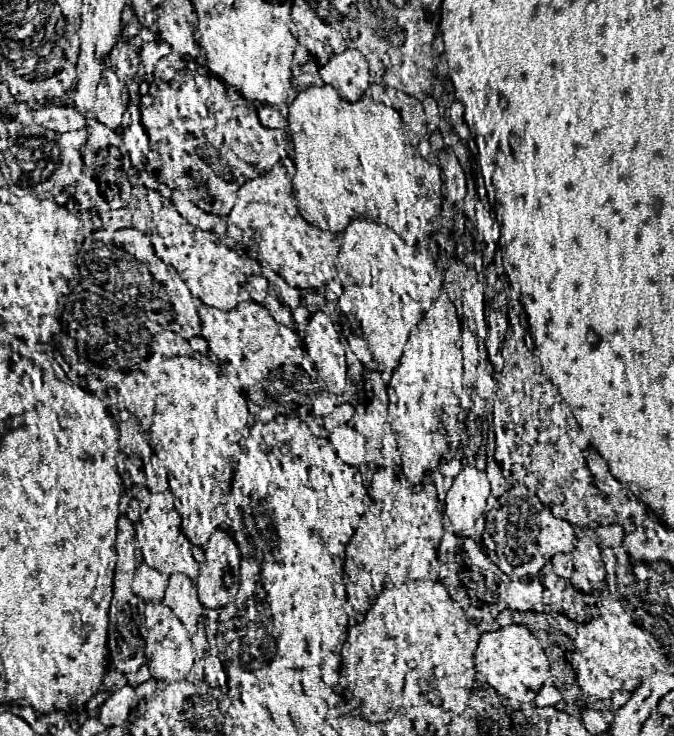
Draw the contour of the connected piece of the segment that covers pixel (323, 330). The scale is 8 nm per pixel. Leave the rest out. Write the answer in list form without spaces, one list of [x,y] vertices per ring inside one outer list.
[[[318,310],[312,314],[304,332],[304,348],[314,362],[322,382],[332,394],[340,394],[344,388],[338,386],[346,384],[346,358],[334,326],[326,314]]]

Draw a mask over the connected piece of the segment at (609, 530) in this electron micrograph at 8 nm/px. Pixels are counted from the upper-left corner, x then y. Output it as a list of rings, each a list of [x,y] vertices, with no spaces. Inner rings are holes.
[[[618,524],[596,528],[596,544],[602,546],[602,548],[608,548],[608,546],[620,548],[620,546],[624,546],[624,536],[626,534],[624,534],[622,526],[618,526]]]

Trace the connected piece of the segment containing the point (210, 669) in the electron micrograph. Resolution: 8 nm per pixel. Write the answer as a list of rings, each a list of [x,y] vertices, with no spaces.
[[[204,652],[202,668],[204,668],[204,682],[208,686],[222,686],[228,678],[228,674],[226,674],[224,666],[220,664],[220,660],[210,652]]]

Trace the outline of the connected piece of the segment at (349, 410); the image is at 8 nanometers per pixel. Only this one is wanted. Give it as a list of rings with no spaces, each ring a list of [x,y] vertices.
[[[346,402],[344,404],[338,404],[334,408],[334,412],[324,418],[324,428],[326,430],[332,430],[332,428],[336,428],[340,424],[346,424],[352,416],[354,416],[354,408],[350,404],[346,404]]]

